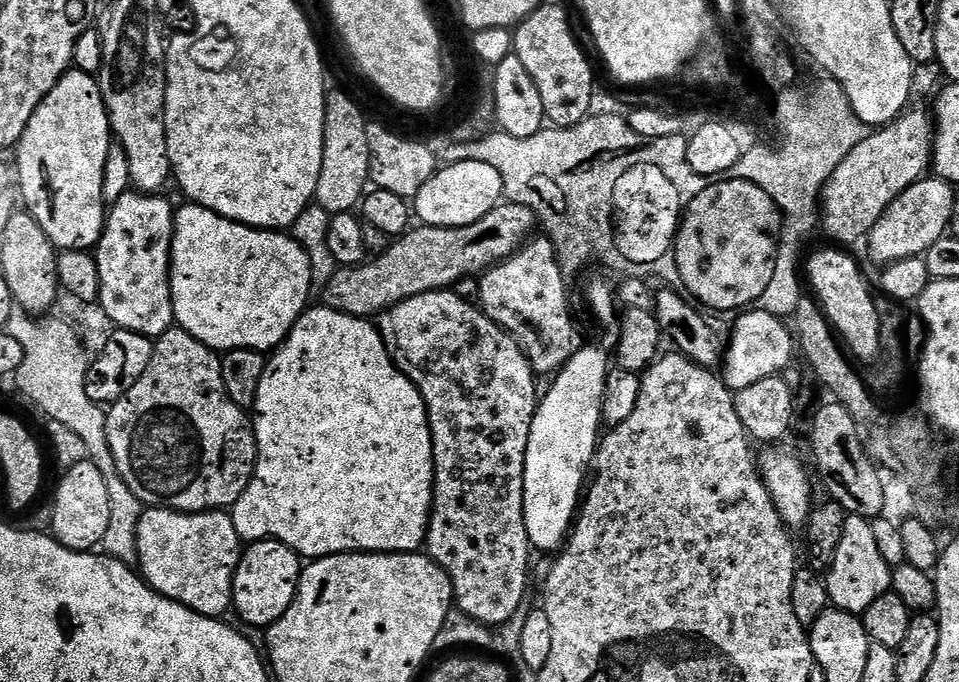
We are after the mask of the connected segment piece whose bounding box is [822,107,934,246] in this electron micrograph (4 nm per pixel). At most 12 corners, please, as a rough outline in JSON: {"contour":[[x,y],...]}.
{"contour":[[914,108],[858,143],[823,185],[824,232],[865,243],[925,179],[934,120]]}

